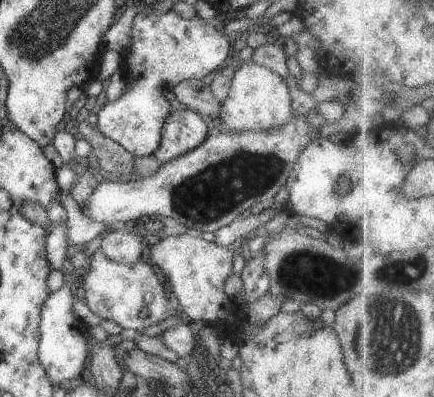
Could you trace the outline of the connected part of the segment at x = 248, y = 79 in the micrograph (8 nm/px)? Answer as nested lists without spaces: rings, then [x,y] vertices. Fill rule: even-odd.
[[[252,61],[238,64],[231,79],[230,89],[226,99],[222,103],[218,119],[221,121],[220,129],[226,131],[268,131],[268,129],[280,129],[282,125],[288,123],[291,114],[291,95],[290,89],[285,79],[278,73],[266,69]]]

